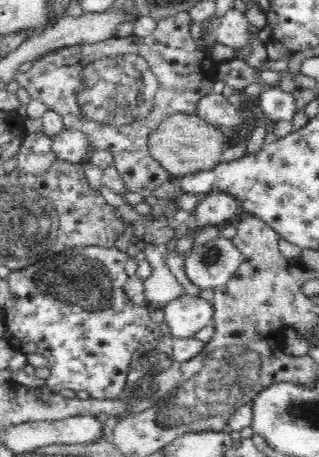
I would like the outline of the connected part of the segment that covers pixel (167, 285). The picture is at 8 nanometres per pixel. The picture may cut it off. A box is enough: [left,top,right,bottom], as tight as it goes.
[143,244,183,307]

